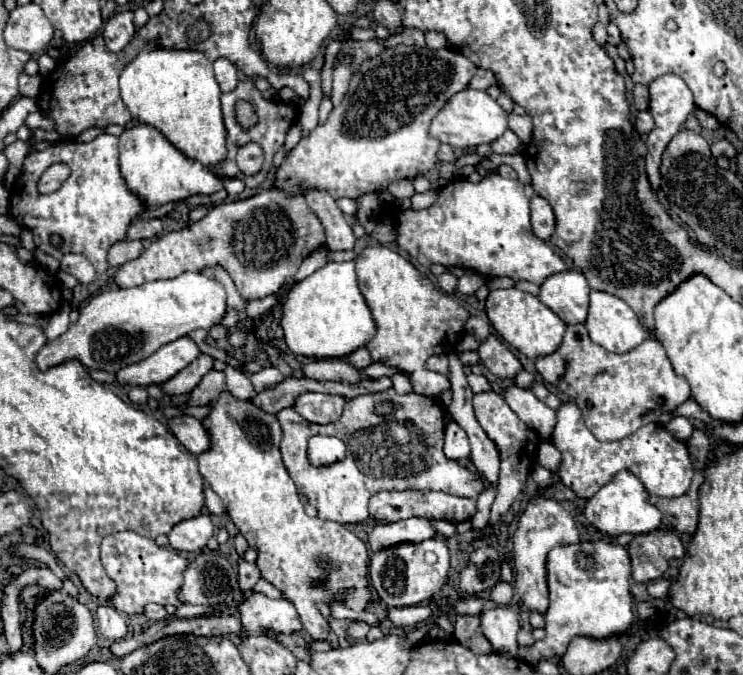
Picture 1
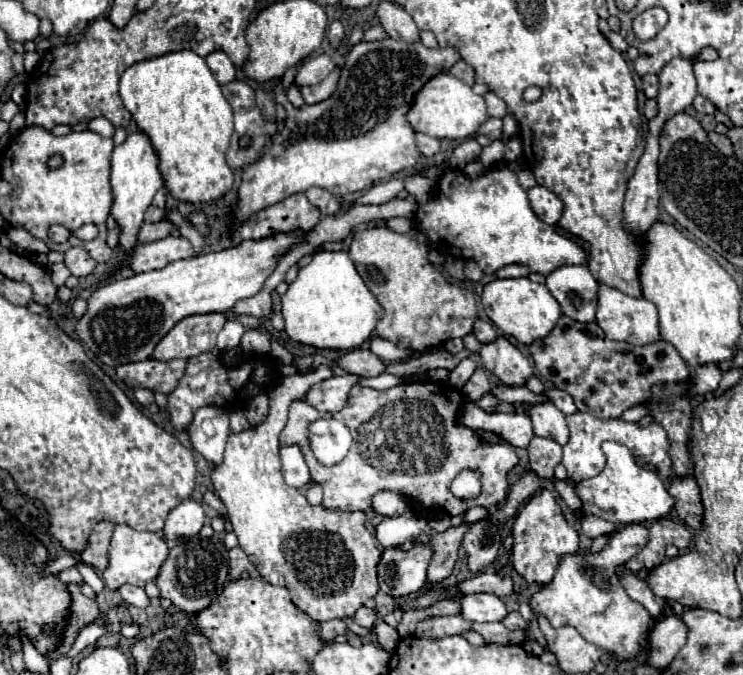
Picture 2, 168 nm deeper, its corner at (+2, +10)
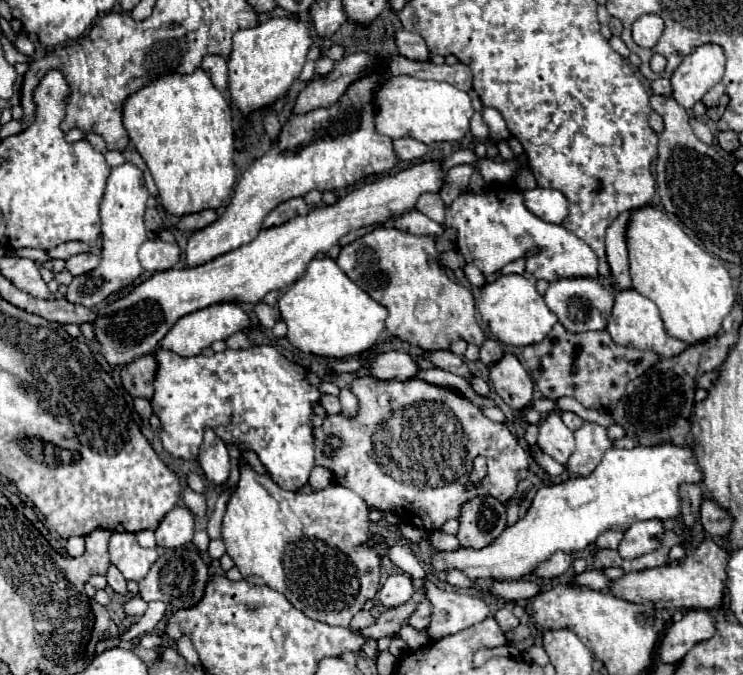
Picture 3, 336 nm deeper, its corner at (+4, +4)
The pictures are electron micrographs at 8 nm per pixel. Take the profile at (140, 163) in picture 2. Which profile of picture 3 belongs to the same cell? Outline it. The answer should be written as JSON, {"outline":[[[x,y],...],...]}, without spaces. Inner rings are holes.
{"outline":[[[124,162],[122,166],[114,166],[110,170],[104,200],[100,206],[102,236],[104,236],[100,266],[94,272],[88,272],[86,276],[74,278],[72,284],[68,286],[66,300],[74,304],[82,304],[86,308],[96,306],[110,294],[132,284],[142,274],[142,266],[138,262],[138,248],[148,240],[148,234],[144,228],[144,210],[146,210],[148,196],[150,194],[144,184],[144,174],[138,166]]]}

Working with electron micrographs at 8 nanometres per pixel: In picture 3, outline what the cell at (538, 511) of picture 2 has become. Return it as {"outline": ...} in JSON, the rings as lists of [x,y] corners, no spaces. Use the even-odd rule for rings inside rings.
{"outline":[[[558,550],[556,554],[552,554],[552,558],[540,562],[540,564],[534,568],[532,574],[534,574],[536,578],[542,578],[542,580],[552,580],[552,578],[564,574],[564,572],[570,568],[570,564],[572,564],[572,556],[570,556],[568,552]]]}

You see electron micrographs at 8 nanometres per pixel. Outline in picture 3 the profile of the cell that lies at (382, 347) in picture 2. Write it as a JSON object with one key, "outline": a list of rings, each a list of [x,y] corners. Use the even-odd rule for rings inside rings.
{"outline":[[[438,350],[438,352],[428,352],[426,354],[426,360],[430,360],[436,368],[442,368],[442,370],[448,370],[452,374],[458,374],[458,376],[464,376],[464,378],[470,378],[470,370],[464,362],[464,358],[452,354],[450,350]]]}

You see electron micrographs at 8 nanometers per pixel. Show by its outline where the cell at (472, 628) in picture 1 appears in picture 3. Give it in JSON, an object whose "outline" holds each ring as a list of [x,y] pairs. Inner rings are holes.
{"outline":[[[424,600],[424,602],[416,608],[416,612],[410,616],[408,624],[410,624],[412,628],[420,630],[420,632],[426,632],[426,628],[430,626],[430,620],[432,620],[432,604],[430,604],[428,600]]]}

